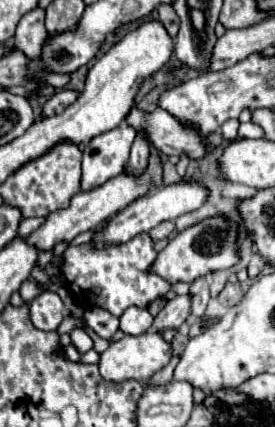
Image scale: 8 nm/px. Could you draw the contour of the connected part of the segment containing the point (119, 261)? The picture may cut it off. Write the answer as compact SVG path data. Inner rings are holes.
M148 233L136 235L128 243L122 243L120 247L106 247L106 249L92 249L90 245L68 247L62 257L64 257L62 275L66 287L72 293L74 301L84 309L102 307L112 315L120 317L124 309L132 305L148 307L156 297L164 297L170 291L168 281L148 271L148 267L156 259L154 241L150 239Z

